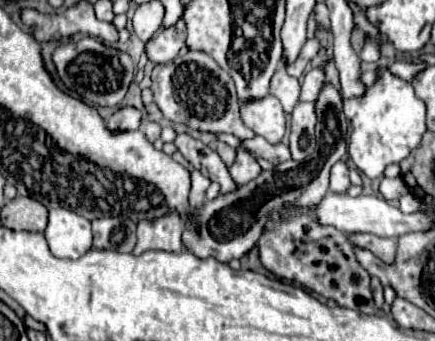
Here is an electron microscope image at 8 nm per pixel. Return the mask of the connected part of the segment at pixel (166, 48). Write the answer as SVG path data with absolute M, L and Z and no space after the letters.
M183 17L169 29L163 29L159 33L155 33L147 45L145 45L145 53L147 59L153 63L169 63L177 57L179 49L185 45L185 21Z

